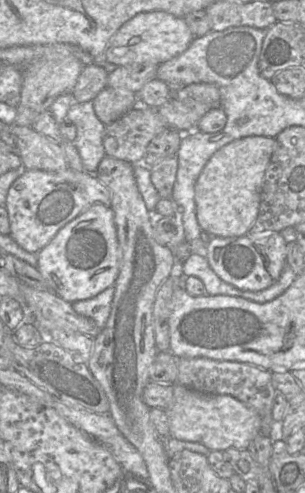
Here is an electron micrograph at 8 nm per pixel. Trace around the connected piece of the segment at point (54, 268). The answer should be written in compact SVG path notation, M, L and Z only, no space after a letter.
M95 203L62 227L38 253L37 269L50 291L74 303L95 297L115 284L120 270L120 248L114 212Z

